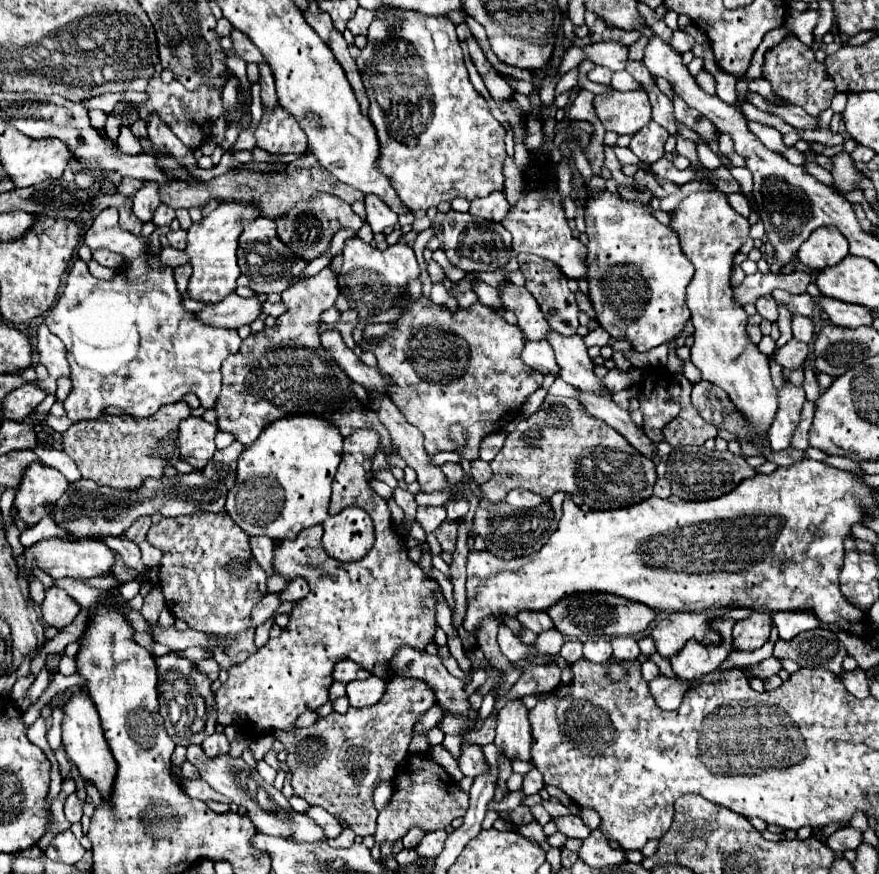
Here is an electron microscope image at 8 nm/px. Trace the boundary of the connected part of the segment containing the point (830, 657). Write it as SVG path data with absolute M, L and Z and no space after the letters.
M814 628L798 634L788 642L778 640L774 644L774 656L794 660L806 668L832 670L832 674L840 676L840 672L844 672L842 662L848 656L848 652L844 644L838 640L836 632Z

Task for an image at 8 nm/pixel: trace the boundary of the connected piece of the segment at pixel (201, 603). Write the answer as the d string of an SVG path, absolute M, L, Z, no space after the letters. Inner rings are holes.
M198 512L162 518L150 528L146 540L164 552L160 586L164 588L166 606L174 618L184 620L194 630L234 638L234 646L224 650L234 664L250 658L256 652L250 612L266 596L268 576L252 556L248 534L242 532L226 512Z

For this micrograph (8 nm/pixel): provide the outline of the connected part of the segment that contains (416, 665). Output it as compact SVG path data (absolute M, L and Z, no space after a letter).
M404 646L398 650L392 668L396 670L396 676L424 680L436 692L438 704L444 710L450 710L450 714L466 714L466 710L470 710L468 694L464 690L466 682L454 678L438 656L420 654L410 646Z

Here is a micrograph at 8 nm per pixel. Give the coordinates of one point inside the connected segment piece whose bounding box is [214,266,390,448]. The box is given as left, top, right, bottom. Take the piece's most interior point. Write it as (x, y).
(278, 372)

